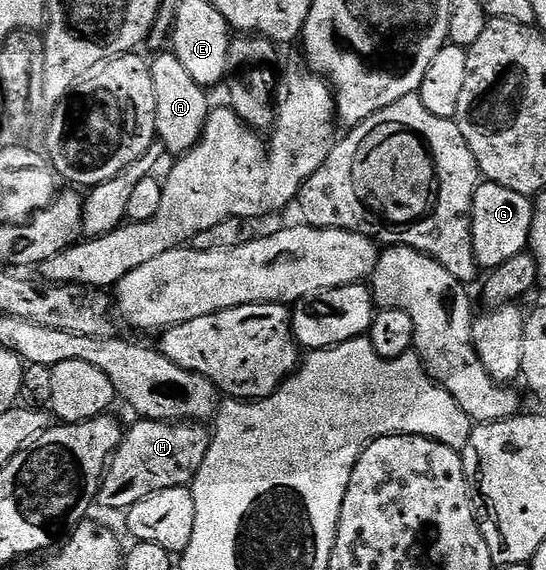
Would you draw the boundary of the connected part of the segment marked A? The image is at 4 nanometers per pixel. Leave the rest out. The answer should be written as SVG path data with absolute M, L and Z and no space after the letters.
M172 52L161 54L152 59L151 73L155 84L155 128L156 141L173 156L188 154L193 145L201 139L205 130L205 122L209 119L211 103L206 87L191 80L191 75L183 64L179 64L177 55Z

